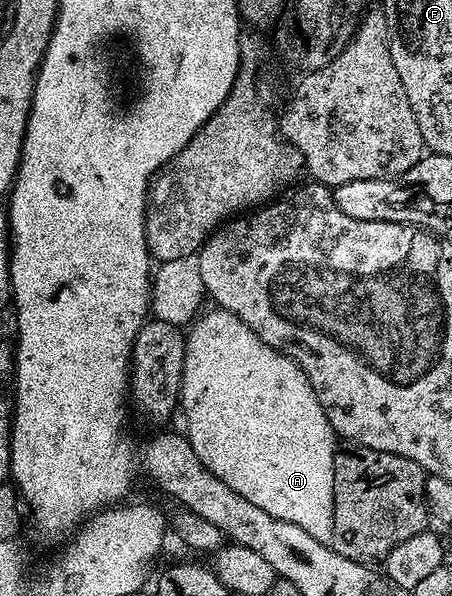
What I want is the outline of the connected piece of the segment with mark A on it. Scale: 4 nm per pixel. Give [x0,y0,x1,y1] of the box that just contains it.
[179,307,337,543]

